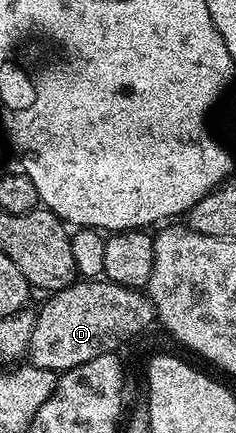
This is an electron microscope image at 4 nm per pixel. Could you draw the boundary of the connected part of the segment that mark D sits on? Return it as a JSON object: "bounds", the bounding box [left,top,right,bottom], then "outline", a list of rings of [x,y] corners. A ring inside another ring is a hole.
{"bounds":[27,279,157,373],"outline":[[[81,279],[62,291],[54,291],[48,296],[45,305],[37,311],[35,329],[31,329],[31,341],[27,359],[32,366],[51,371],[64,373],[91,361],[91,357],[111,355],[120,352],[121,346],[128,339],[141,335],[157,319],[157,310],[149,300],[144,290],[135,287],[124,287],[118,283],[110,283],[108,279]]]}

